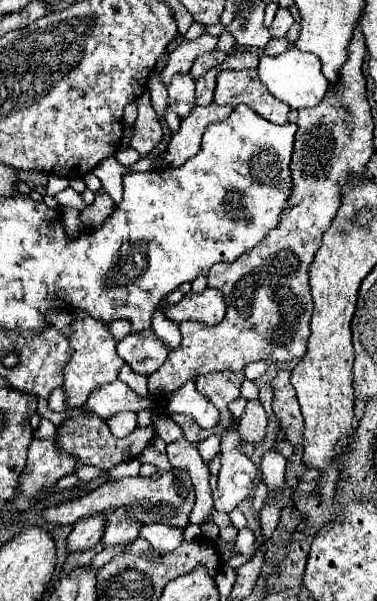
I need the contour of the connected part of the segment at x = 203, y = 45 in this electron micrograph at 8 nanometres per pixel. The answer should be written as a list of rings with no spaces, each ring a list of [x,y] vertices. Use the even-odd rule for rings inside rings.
[[[209,33],[197,37],[195,41],[183,41],[183,43],[169,55],[167,67],[161,71],[161,81],[163,81],[165,85],[169,85],[171,79],[173,79],[173,75],[177,75],[177,73],[189,73],[193,61],[195,61],[199,55],[203,55],[203,53],[207,53],[207,51],[213,51],[215,45],[217,45],[217,37],[213,37],[213,35],[209,35]]]

